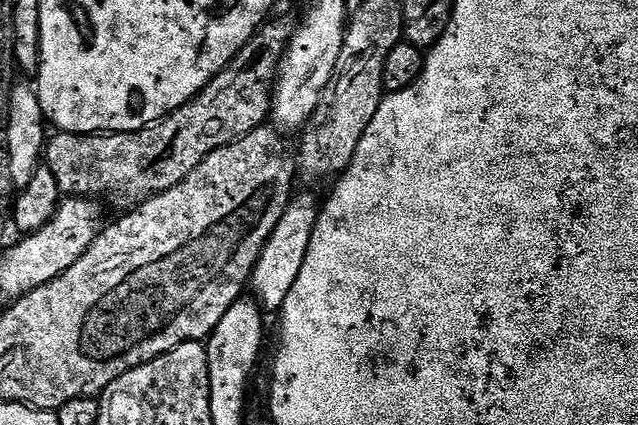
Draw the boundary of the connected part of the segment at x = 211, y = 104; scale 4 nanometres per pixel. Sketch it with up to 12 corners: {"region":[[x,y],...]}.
{"region":[[264,24],[132,133],[56,132],[60,194],[135,207],[272,116],[292,32]]}

